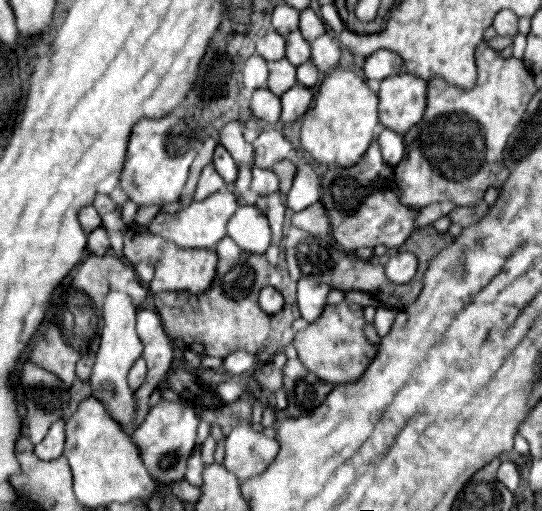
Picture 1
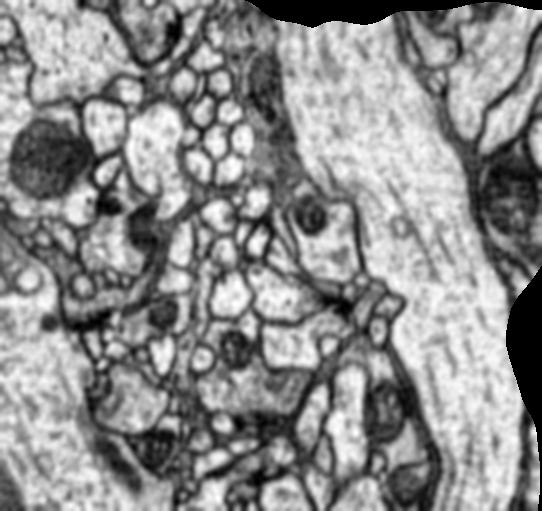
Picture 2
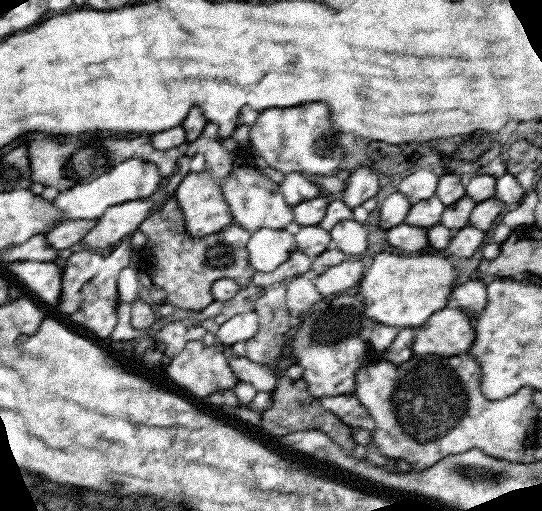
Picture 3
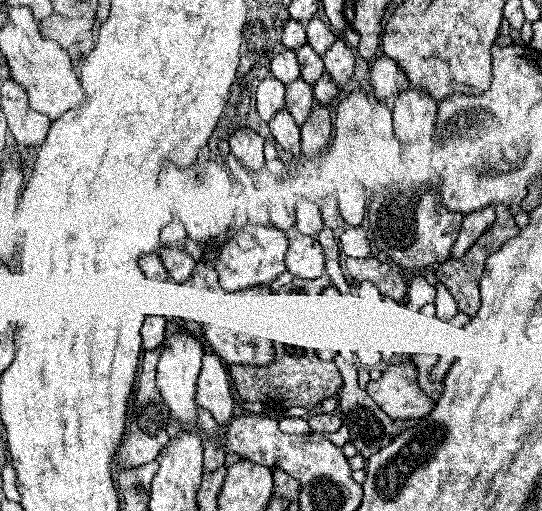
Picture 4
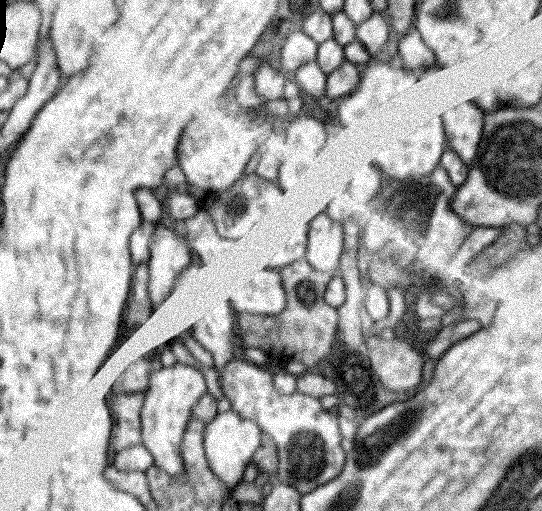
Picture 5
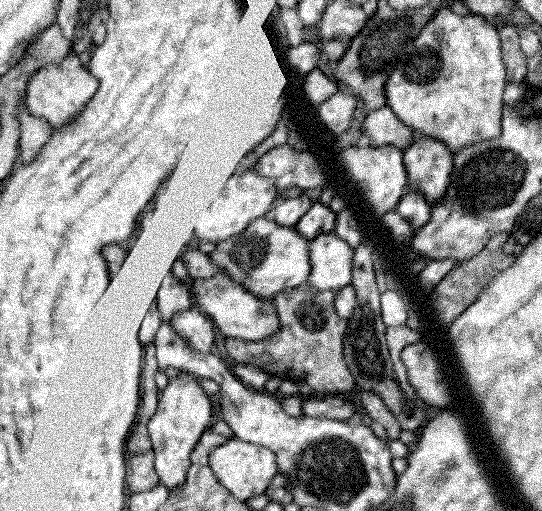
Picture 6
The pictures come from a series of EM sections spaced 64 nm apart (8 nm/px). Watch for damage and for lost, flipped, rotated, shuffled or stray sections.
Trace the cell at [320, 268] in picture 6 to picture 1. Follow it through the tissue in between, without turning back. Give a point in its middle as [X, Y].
[249, 228]

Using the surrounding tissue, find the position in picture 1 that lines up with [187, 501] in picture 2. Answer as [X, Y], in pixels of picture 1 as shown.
[266, 439]

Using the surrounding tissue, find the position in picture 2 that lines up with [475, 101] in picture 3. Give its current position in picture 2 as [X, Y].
[301, 66]

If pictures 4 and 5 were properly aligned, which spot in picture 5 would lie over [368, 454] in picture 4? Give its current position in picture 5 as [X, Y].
[355, 423]

